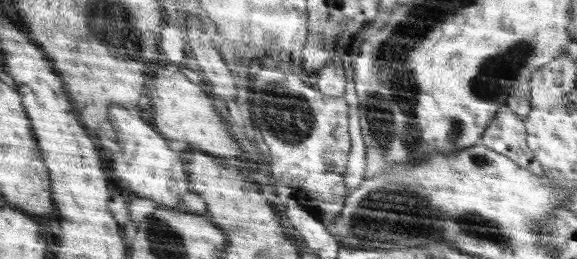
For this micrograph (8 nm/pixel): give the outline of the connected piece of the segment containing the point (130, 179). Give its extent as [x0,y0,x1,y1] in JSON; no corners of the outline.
[113,107,191,207]

